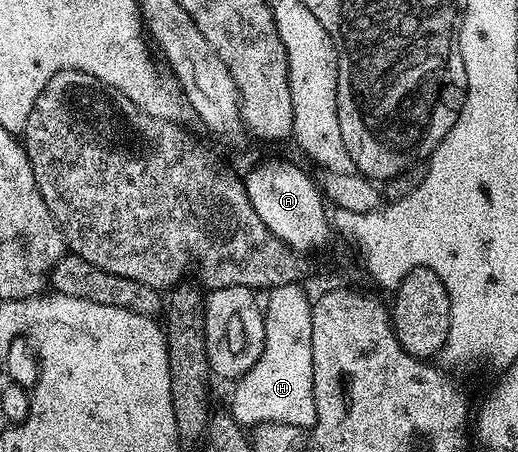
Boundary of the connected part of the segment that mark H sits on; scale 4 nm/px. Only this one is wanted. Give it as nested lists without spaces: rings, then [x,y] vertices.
[[[286,284],[285,286],[277,286],[270,289],[266,293],[267,304],[265,300],[265,307],[263,308],[263,325],[265,326],[265,342],[263,343],[263,353],[261,358],[257,358],[257,362],[253,362],[253,366],[247,373],[239,377],[234,381],[233,388],[235,393],[231,396],[231,405],[229,405],[229,411],[231,417],[237,421],[237,423],[244,426],[258,426],[261,424],[288,424],[289,426],[297,426],[298,428],[312,428],[315,425],[315,419],[319,416],[319,409],[317,407],[317,401],[315,399],[315,385],[317,383],[317,377],[315,377],[315,356],[317,360],[317,352],[313,347],[313,341],[311,339],[311,305],[312,301],[307,300],[307,296],[302,292],[302,287],[299,284]]]

